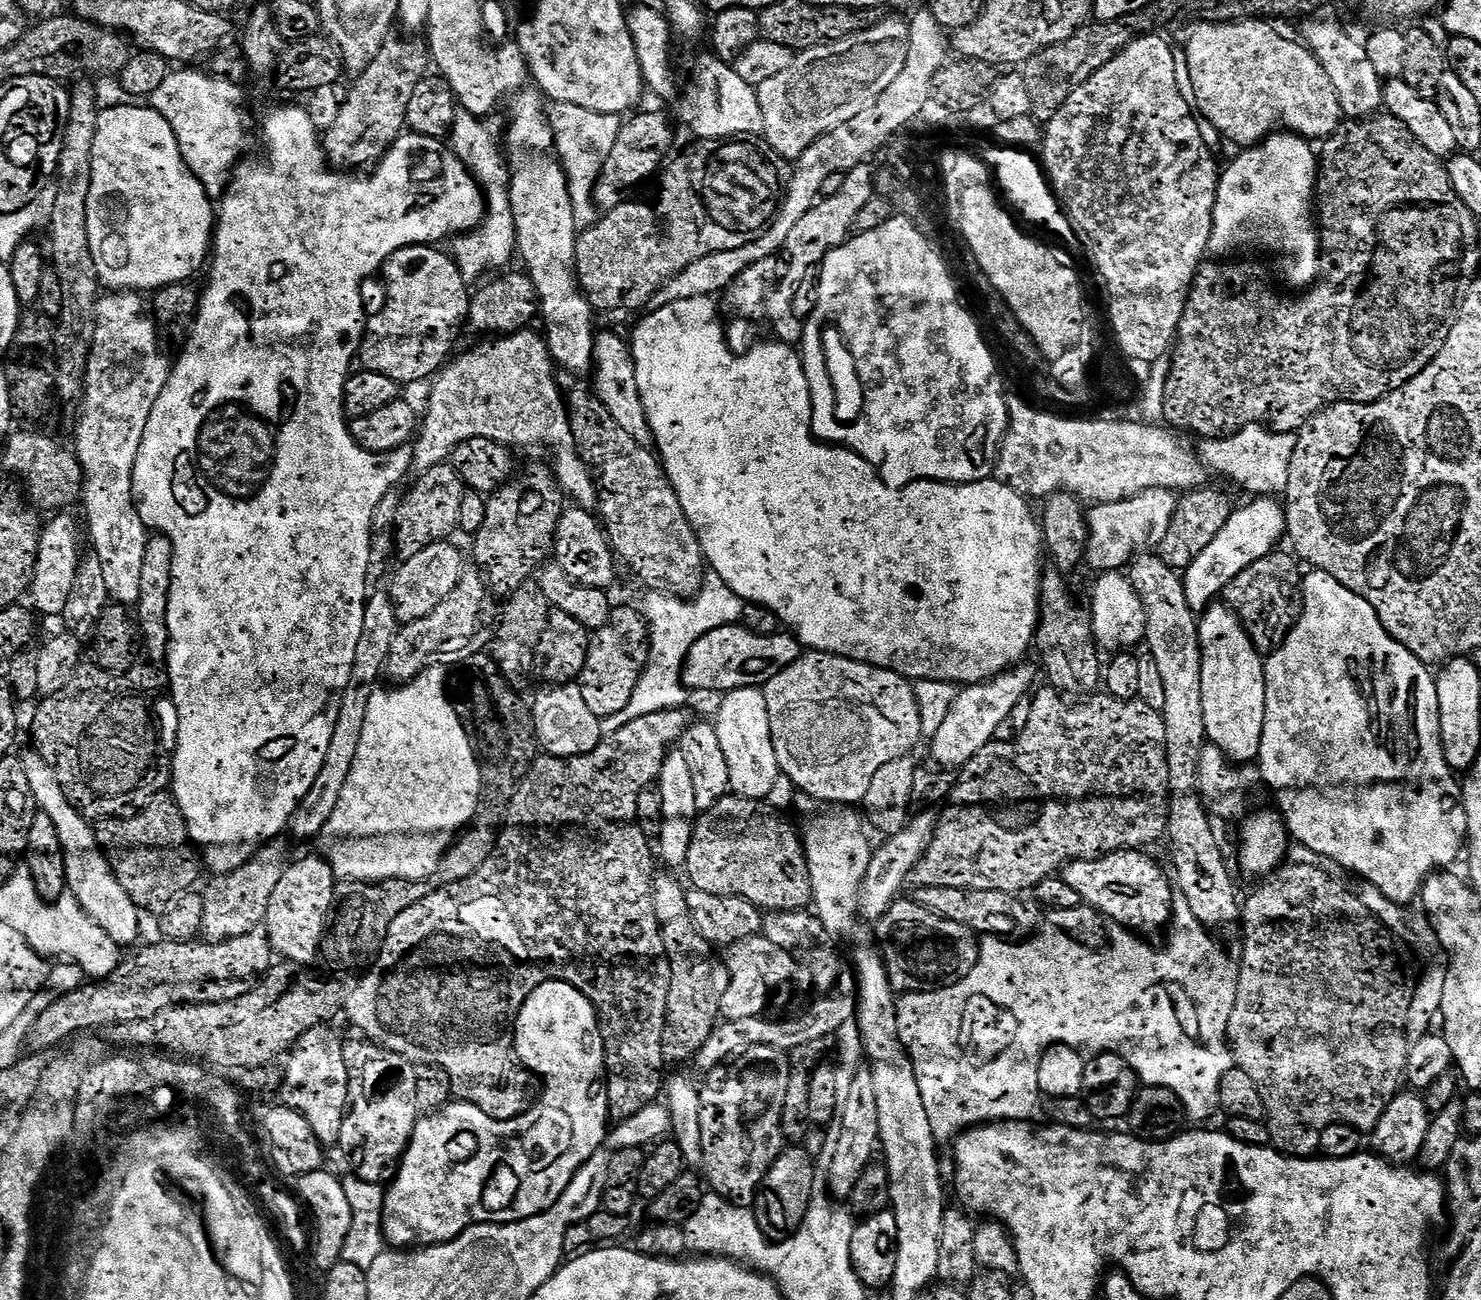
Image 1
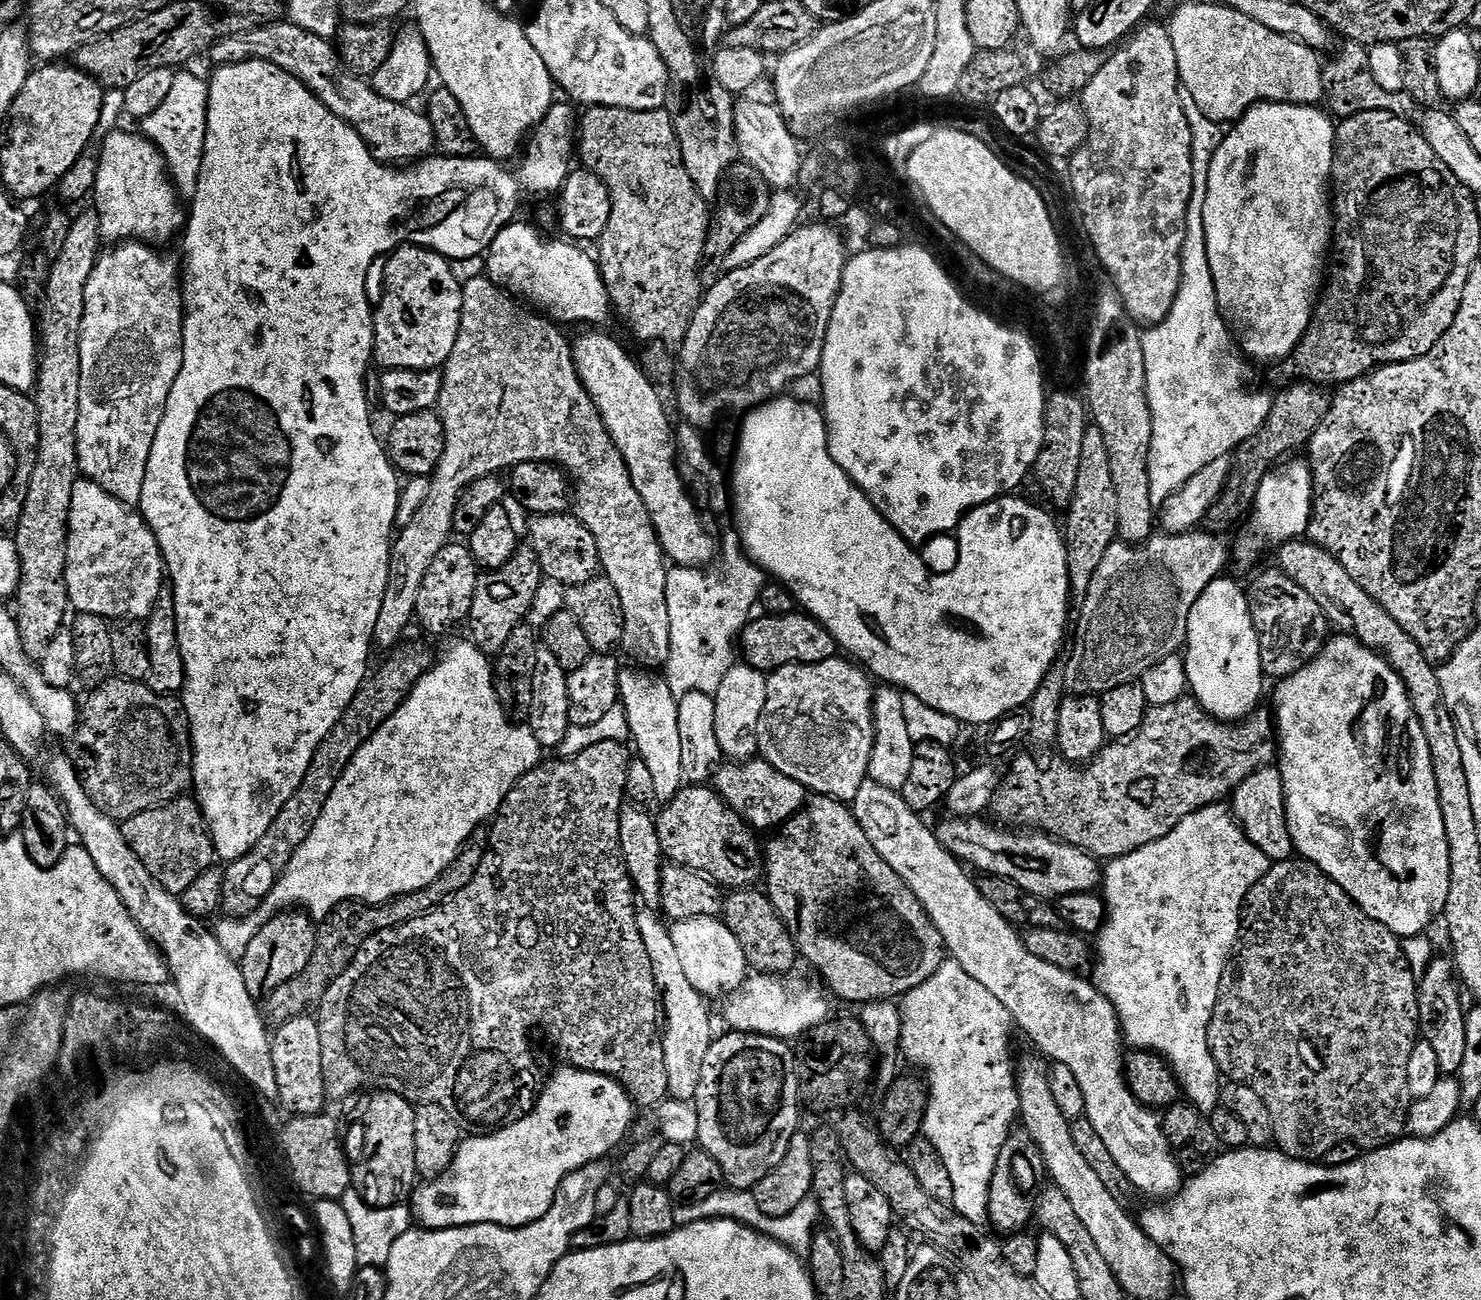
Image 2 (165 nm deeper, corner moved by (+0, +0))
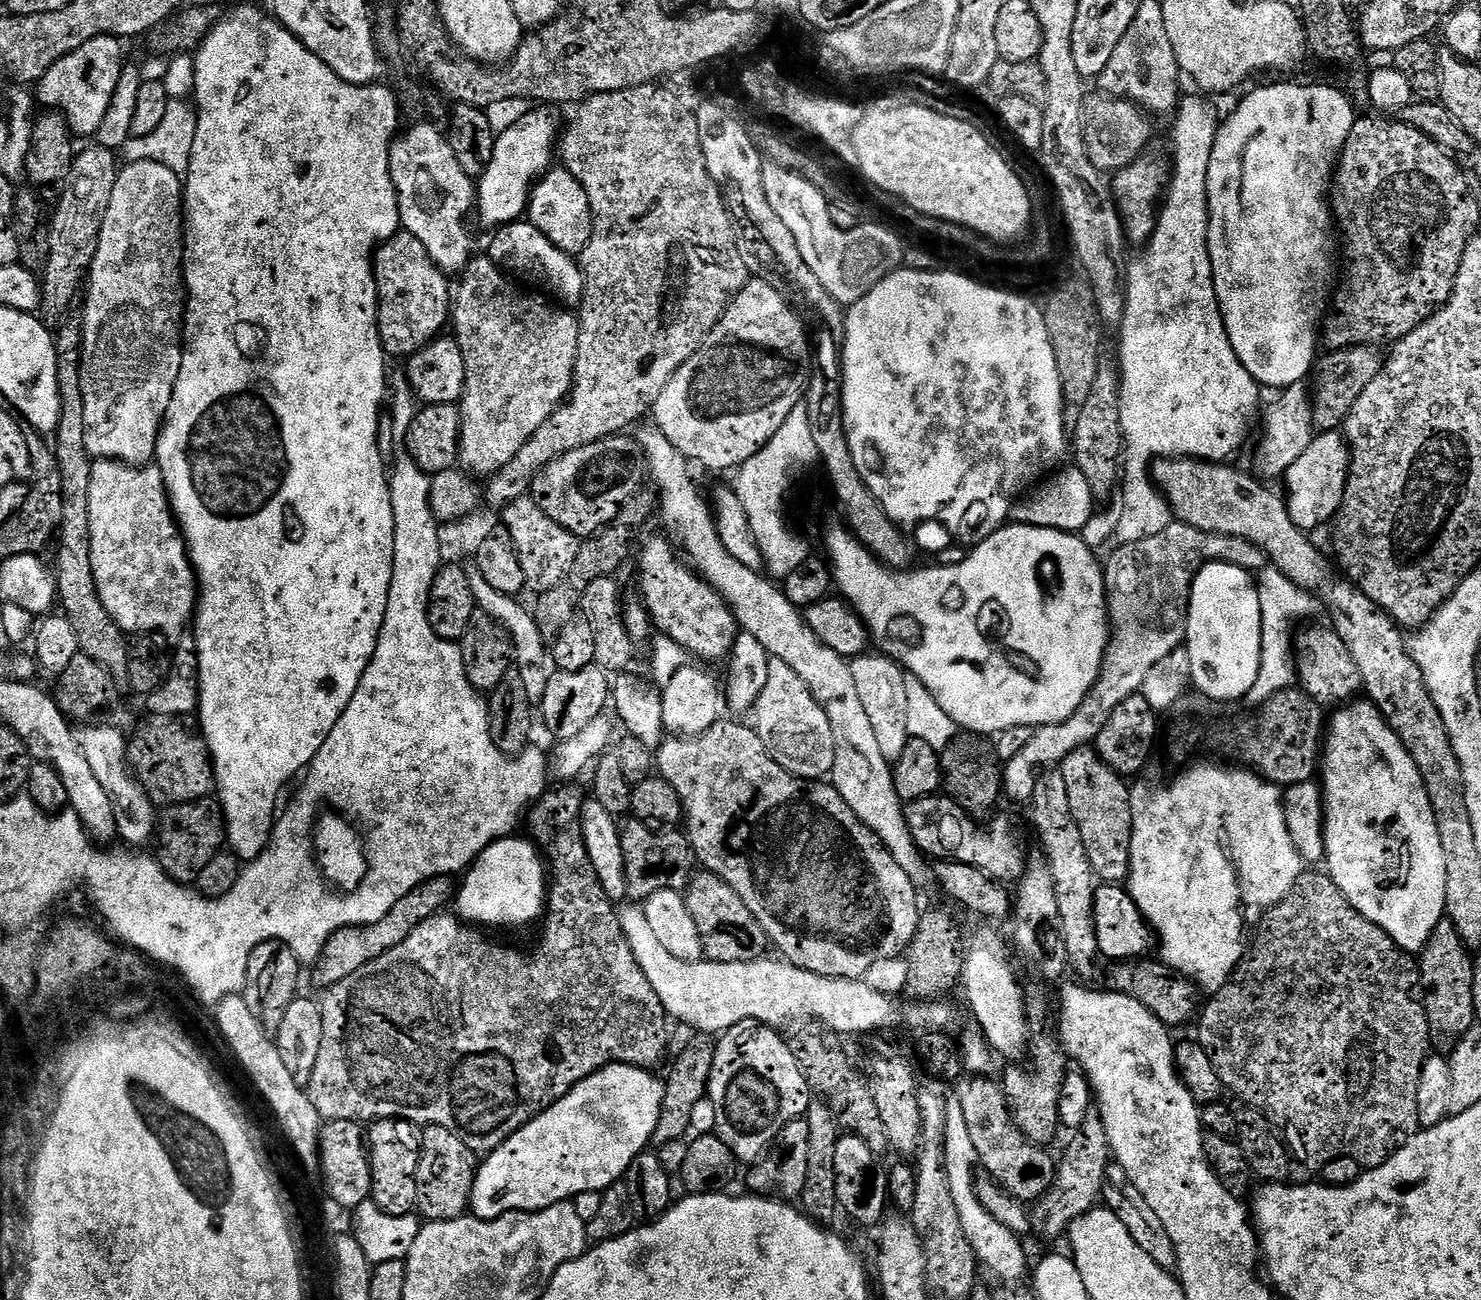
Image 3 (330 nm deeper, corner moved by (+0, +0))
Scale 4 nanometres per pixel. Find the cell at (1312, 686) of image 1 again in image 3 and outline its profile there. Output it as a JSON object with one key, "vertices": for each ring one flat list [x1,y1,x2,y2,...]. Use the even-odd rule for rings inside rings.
{"vertices":[[1356,698,1345,703,1339,710,1333,711,1326,724,1326,735,1322,740,1322,803,1324,806,1324,854,1323,859,1328,860,1327,875,1338,886,1338,890,1360,911,1370,922,1374,922,1381,928,1392,941,1409,954,1423,952,1434,926,1445,919,1446,913,1446,854,1442,854,1442,838,1438,838,1438,822,1434,818,1432,803,1428,797,1428,791,1424,785,1422,774,1410,758,1410,750,1398,738,1398,734,1380,714,1380,709,1375,704,1364,698]]}

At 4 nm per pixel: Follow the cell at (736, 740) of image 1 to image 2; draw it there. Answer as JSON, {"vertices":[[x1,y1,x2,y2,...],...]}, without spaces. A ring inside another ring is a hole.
{"vertices":[[743,662,734,664,730,671,726,672,726,677,723,678,713,700,714,730,720,751,727,759,743,762,753,759,759,753,757,726,765,708,767,689,767,675]]}

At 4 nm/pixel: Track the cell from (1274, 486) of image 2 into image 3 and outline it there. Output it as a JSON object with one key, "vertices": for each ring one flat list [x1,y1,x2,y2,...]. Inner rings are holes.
{"vertices":[[1339,431,1322,432,1313,435,1310,446,1306,446,1304,453,1288,468,1288,513,1294,526,1301,528,1305,534,1311,533,1311,528,1319,524,1327,525,1340,509,1340,503,1344,501,1345,482,1348,480,1349,459,1350,453,1343,435]]}

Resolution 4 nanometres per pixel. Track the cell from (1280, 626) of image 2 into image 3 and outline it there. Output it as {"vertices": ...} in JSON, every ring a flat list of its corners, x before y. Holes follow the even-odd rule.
{"vertices":[[1331,626,1308,628,1305,632,1297,631,1294,636,1294,663,1299,687,1321,706,1343,705,1351,701,1364,687,1362,674,1354,663,1354,658,1350,658,1350,650,1346,650,1346,642,1342,642,1340,635]]}

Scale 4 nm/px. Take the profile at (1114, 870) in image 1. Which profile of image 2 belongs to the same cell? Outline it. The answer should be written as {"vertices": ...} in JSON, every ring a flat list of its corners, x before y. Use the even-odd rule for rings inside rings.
{"vertices":[[988,818,947,819,935,829,937,838,957,860,973,869,976,867,977,873,1006,878,1022,891,1049,902,1066,894,1093,891,1101,883,1101,861,1089,852,1062,844,1053,836,1045,836,1039,830,1013,830]]}

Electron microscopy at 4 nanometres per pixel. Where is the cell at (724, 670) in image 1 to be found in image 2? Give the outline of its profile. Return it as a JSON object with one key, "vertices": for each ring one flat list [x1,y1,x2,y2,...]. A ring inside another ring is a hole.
{"vertices":[[797,610,781,616,760,614,749,619,748,625,738,637,738,652,743,663,765,674,777,672,787,664,817,664,833,659,837,655,836,640,813,616]]}

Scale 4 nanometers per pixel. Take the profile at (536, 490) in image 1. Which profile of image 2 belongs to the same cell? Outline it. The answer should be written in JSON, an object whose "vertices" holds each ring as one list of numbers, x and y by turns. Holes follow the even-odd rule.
{"vertices":[[517,551,501,568,488,570,476,581,474,602,466,621,467,635,489,658,495,657,506,646,514,630,525,623,532,608,534,596,542,579,540,563,535,552]]}

